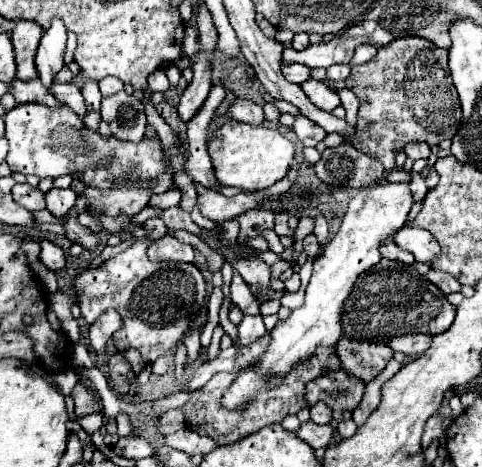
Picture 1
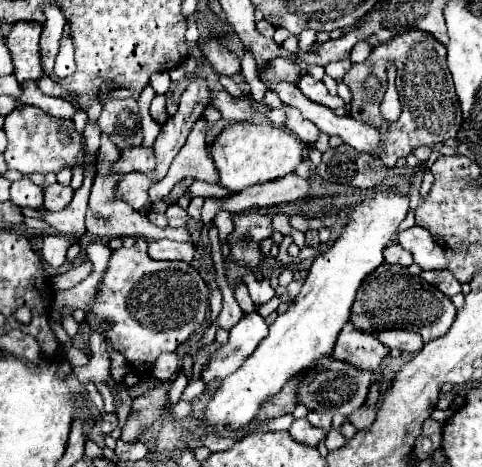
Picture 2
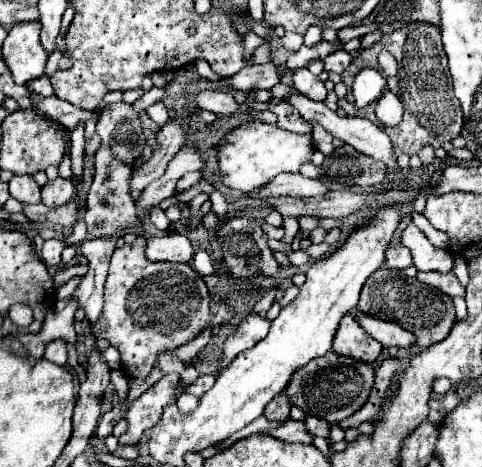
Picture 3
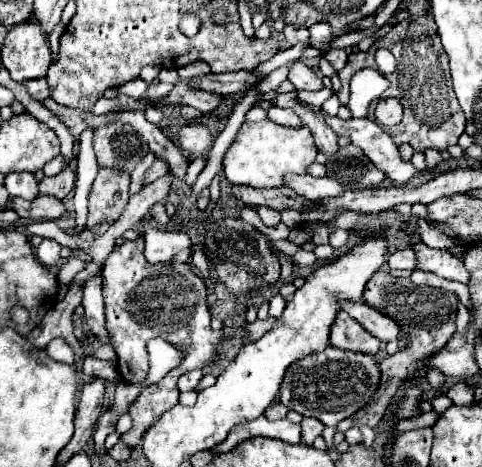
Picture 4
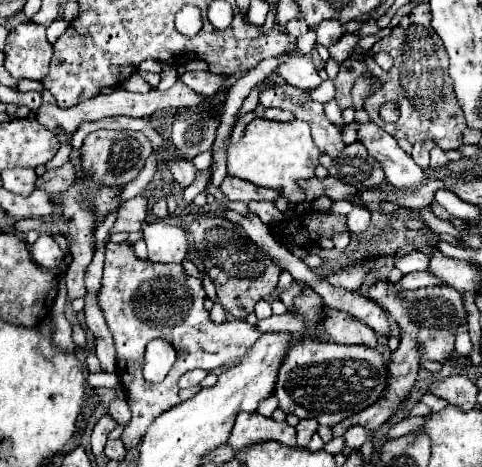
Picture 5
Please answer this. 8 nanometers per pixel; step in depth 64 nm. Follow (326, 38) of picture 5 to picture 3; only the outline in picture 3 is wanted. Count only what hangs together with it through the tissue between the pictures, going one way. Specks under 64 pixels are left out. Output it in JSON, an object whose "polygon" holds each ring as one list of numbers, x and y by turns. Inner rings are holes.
{"polygon":[[310,26,308,32,304,34,304,44,306,46,316,46,322,40,322,34,324,34,324,30,320,26]]}

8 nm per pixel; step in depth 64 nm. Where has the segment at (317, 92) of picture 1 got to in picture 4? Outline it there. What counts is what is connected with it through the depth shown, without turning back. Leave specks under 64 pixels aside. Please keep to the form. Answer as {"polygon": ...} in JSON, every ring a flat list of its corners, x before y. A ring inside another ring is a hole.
{"polygon":[[300,60,292,64,292,68,288,72,288,80,294,84,296,90,320,90,324,86,322,78],[360,70,350,80,350,100,345,105,352,110,354,118,366,118,368,104,382,96,382,92,388,88,386,76,382,76,376,70]]}

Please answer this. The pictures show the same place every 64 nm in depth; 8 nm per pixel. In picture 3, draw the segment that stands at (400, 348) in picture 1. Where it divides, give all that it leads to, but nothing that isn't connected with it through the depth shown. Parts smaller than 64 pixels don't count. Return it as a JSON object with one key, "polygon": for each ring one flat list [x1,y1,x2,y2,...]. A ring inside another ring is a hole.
{"polygon":[[354,310,352,316,358,320,358,324,368,334,372,334,386,348,388,346,410,346,410,344,414,344,412,332,406,332,396,322,386,322,386,320,380,320,372,314,364,314,364,312,358,312,358,310]]}

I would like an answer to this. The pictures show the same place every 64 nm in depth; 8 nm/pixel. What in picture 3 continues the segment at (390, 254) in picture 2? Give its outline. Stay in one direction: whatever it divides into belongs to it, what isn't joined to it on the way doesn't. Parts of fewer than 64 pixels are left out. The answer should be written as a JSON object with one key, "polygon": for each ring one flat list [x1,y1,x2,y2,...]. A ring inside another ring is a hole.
{"polygon":[[388,248,388,252,386,252,386,264,390,268,404,270,404,268,412,266,412,256,410,256,408,248]]}

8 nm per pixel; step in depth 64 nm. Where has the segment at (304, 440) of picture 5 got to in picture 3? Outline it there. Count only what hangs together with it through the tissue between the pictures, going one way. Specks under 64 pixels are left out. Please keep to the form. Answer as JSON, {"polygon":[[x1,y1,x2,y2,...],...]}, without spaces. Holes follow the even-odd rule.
{"polygon":[[306,416,306,428,308,428,308,434,312,438,316,436,322,436,322,438,328,438,330,436,330,424,326,420,320,420,316,416]]}

